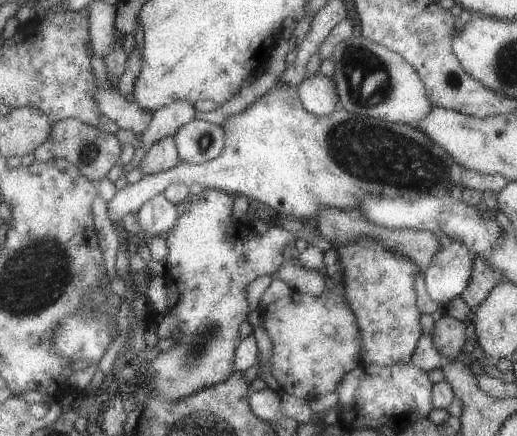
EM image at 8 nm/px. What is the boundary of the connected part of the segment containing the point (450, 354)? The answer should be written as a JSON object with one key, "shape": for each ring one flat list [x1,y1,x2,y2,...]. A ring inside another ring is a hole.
{"shape":[[446,314,435,322,431,337,436,350,445,361,453,361,464,350,465,328,463,321]]}

